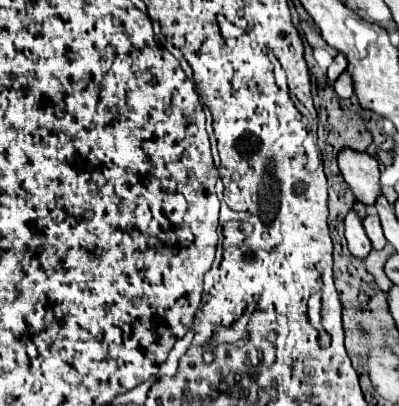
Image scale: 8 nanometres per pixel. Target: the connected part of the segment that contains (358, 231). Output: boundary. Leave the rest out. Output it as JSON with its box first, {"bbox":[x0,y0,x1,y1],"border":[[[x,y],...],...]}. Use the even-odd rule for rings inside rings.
{"bbox":[345,210,371,258],"border":[[[351,210],[345,218],[345,238],[347,238],[347,244],[349,244],[349,250],[355,258],[365,258],[371,250],[371,244],[369,244],[369,238],[365,234],[365,228],[363,228],[363,220],[357,216],[355,210]]]}

